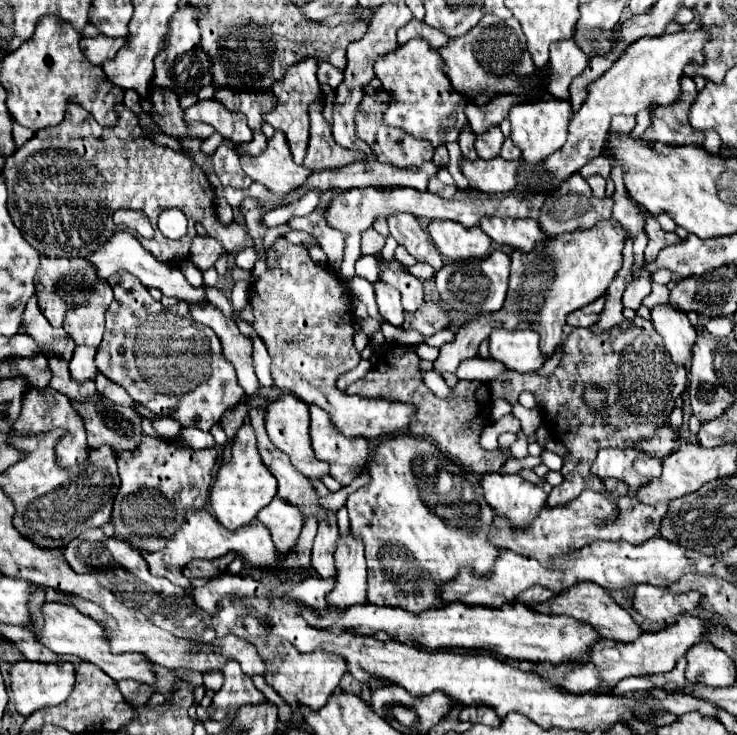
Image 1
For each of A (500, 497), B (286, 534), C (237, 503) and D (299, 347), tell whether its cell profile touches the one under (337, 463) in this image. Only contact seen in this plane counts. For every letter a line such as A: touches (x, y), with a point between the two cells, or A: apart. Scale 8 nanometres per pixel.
A: apart
B: apart
C: apart
D: touches (336, 426)

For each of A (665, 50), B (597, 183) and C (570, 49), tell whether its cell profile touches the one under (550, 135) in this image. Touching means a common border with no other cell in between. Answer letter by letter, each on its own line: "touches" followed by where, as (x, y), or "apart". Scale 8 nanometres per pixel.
A: touches (563, 143)
B: apart
C: touches (557, 97)

